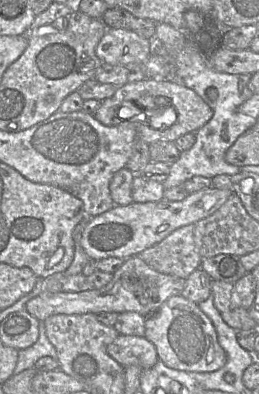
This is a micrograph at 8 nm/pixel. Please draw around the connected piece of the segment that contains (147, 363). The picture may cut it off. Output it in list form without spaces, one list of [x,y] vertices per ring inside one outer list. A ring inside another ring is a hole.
[[[118,335],[107,346],[107,353],[123,367],[136,365],[142,370],[152,368],[159,360],[154,344],[140,336]]]

